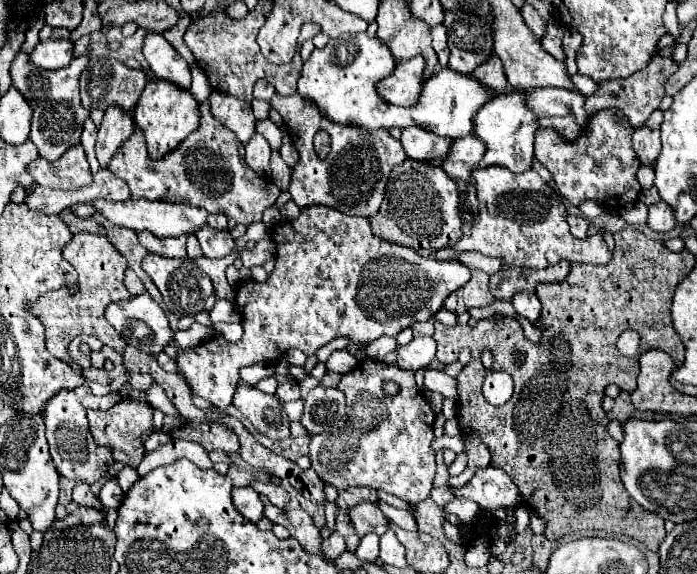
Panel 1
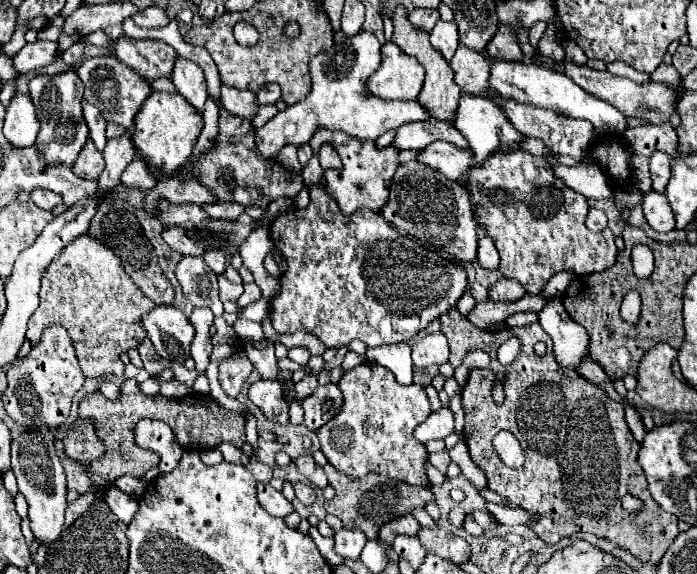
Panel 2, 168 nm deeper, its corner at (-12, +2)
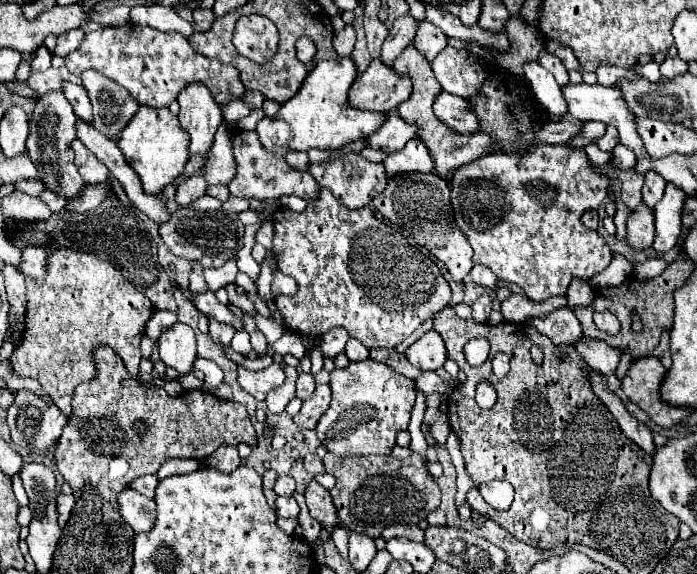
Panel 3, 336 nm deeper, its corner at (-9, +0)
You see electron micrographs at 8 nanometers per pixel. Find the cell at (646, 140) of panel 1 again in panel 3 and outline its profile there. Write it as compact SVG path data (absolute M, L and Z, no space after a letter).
M649 171L645 175L645 185L643 185L643 203L653 209L661 201L665 185L667 181L661 175L657 175L655 171Z

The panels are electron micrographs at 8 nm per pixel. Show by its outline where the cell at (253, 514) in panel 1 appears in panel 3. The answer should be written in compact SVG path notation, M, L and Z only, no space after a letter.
M277 497L277 517L291 517L297 519L299 515L299 505L293 497Z

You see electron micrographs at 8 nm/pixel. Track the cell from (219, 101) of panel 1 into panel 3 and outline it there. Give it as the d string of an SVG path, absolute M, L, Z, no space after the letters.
M135 23L121 27L101 27L97 31L85 33L81 47L65 57L65 67L75 77L87 69L93 69L125 87L139 105L153 109L169 107L169 103L175 101L177 95L191 83L205 85L219 105L231 103L245 93L239 71L235 67L223 65L217 59L203 57L177 31L163 33L153 27L139 27Z

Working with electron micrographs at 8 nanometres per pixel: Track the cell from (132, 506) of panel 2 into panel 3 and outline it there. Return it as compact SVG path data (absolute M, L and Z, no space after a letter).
M125 489L119 495L121 517L133 527L135 533L145 533L153 529L155 519L155 503L153 499L137 493L135 489Z

